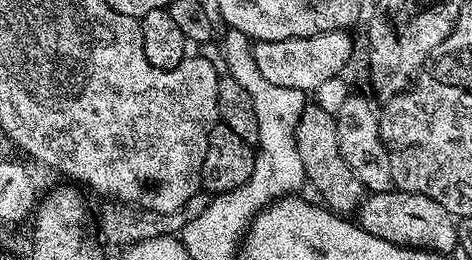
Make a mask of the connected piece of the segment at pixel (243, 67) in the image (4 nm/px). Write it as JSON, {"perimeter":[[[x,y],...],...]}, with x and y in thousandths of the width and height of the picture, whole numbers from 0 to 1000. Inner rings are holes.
{"perimeter":[[[481,108],[475,127],[472,231],[481,242],[479,273],[536,377],[536,427],[544,438],[544,492],[549,500],[549,546],[540,569],[540,635],[536,638],[536,669],[528,669],[528,700],[519,700],[508,723],[494,727],[492,738],[462,742],[464,758],[472,765],[477,823],[489,831],[489,915],[500,931],[523,904],[523,881],[532,873],[540,827],[555,815],[568,785],[610,746],[631,742],[636,735],[631,723],[644,719],[650,673],[646,669],[646,638],[638,638],[638,592],[629,592],[625,488],[655,385],[638,346],[621,346],[612,331],[587,331],[553,285],[532,204],[534,158],[525,154],[517,123],[500,108]]]}

